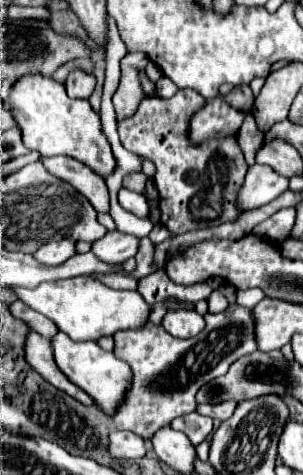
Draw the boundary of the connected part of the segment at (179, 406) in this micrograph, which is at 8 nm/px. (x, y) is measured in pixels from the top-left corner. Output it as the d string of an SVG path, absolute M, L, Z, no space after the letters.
M233 304L223 312L209 312L205 322L207 326L201 334L187 340L177 340L151 322L147 322L143 330L121 330L115 334L113 354L119 360L125 360L133 372L133 386L127 400L113 416L117 430L129 430L151 440L153 434L169 426L173 418L195 410L195 394L203 384L223 376L235 360L257 350L257 340L253 336L253 312L249 308Z

